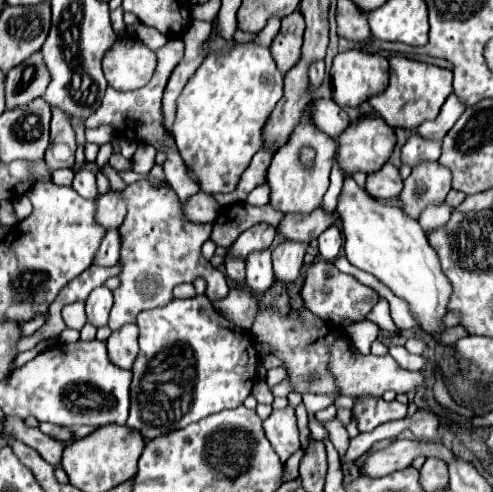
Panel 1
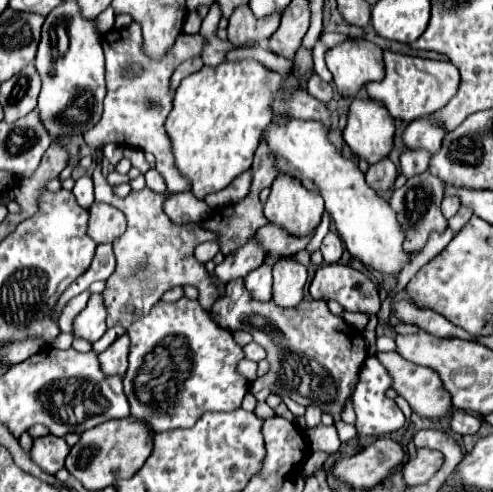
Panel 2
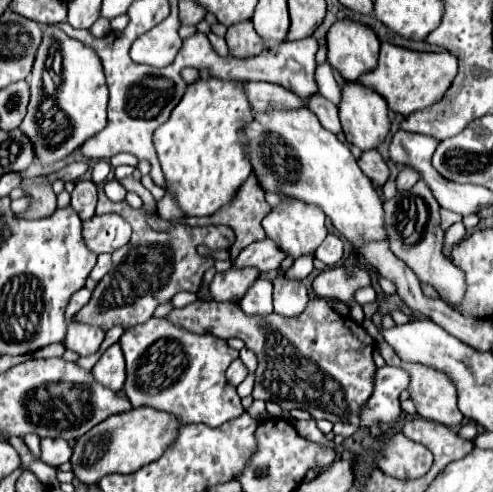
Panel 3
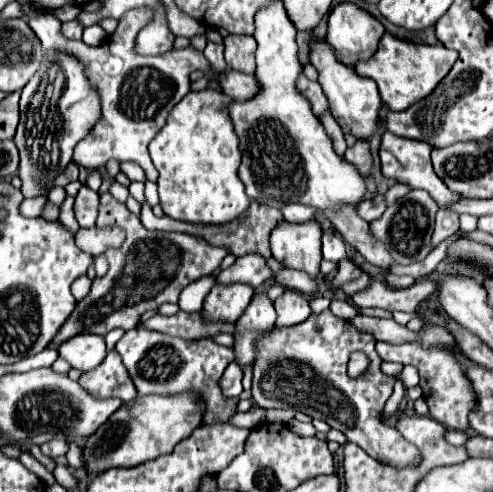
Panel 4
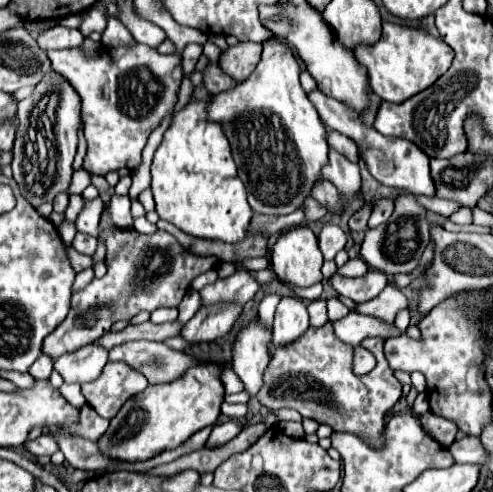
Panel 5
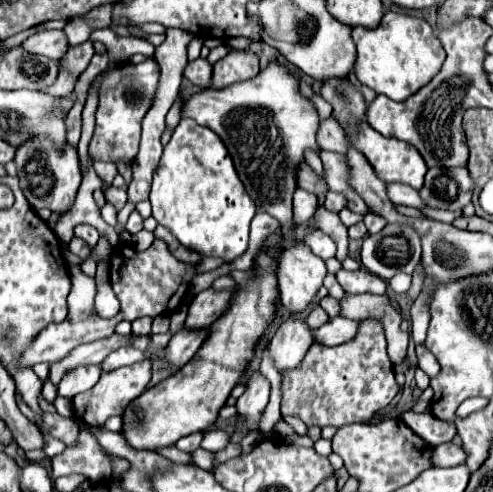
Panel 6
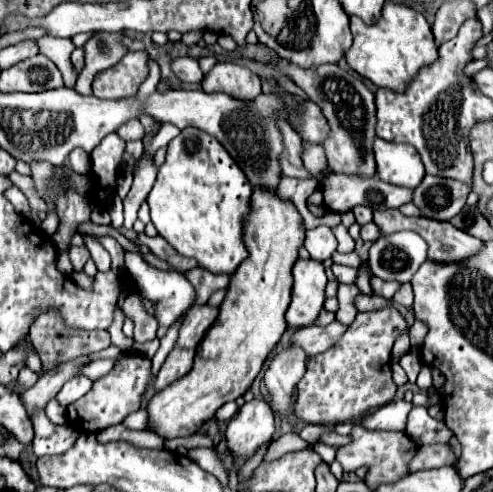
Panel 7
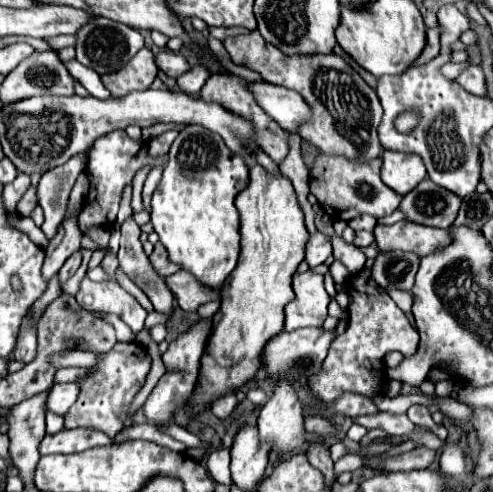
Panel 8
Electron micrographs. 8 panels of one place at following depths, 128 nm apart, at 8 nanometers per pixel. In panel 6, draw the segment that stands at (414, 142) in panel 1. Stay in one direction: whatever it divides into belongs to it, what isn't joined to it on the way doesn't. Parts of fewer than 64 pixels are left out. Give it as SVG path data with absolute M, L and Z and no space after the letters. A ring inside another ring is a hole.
M368 212L364 216L364 224L368 228L368 234L376 234L380 232L384 226L386 226L386 220L380 216L380 214L374 214L374 212Z

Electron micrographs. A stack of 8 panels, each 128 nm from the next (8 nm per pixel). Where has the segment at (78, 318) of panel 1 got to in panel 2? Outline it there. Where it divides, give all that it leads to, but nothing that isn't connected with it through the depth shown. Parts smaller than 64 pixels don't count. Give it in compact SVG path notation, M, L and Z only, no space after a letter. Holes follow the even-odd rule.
M86 290L86 292L74 296L74 298L66 304L66 308L62 310L62 316L60 316L60 320L58 320L62 332L72 332L72 330L74 330L74 328L72 328L72 322L74 322L74 318L78 316L78 312L84 310L84 306L86 306L86 302L88 302L88 296L90 296L90 292Z

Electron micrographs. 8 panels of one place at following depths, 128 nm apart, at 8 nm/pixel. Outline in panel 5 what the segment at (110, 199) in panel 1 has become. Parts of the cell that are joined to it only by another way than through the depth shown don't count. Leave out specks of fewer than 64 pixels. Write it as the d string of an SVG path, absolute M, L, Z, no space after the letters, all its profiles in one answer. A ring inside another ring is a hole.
M76 234L72 246L80 252L80 254L88 254L92 256L96 252L96 246L98 246L98 238L92 238L92 236L84 236L84 234Z

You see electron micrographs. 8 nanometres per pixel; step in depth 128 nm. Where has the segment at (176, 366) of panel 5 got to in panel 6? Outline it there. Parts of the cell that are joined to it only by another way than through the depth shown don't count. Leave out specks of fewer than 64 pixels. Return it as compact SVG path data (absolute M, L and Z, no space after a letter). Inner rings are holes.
M126 346L126 348L118 348L114 350L104 362L102 362L102 370L104 372L110 372L114 368L120 368L120 366L128 366L128 364L136 364L136 362L142 362L142 360L148 360L148 356L134 348L134 346Z

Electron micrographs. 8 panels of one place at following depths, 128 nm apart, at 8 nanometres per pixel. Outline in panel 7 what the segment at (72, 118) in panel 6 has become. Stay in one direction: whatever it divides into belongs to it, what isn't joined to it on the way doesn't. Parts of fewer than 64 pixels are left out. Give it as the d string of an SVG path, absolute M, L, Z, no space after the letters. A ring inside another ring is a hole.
M96 32L84 46L84 52L86 52L86 66L84 70L80 72L78 80L76 80L76 86L74 90L78 94L84 94L84 96L90 96L92 94L92 78L102 72L102 70L108 70L112 68L114 64L120 62L120 58L128 52L124 46L122 46L122 32L118 34L110 34L110 32ZM74 149L68 157L69 167L76 173L86 175L90 171L90 156L83 149Z

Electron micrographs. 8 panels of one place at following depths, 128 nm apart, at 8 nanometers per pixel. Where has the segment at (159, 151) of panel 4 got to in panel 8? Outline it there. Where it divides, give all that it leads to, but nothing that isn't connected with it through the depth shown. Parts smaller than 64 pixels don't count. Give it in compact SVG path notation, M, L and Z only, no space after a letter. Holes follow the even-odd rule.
M186 126L172 142L158 188L152 194L152 226L172 262L192 272L202 284L220 288L236 268L240 254L238 210L234 198L248 186L248 168L220 136L200 126Z

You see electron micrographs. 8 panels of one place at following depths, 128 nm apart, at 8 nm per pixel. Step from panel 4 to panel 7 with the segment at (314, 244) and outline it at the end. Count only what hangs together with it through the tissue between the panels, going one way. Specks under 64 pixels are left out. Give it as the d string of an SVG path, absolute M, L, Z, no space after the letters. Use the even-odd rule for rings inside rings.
M298 258L292 268L292 302L286 310L286 322L290 326L308 326L318 318L324 306L326 272L322 262L312 258Z

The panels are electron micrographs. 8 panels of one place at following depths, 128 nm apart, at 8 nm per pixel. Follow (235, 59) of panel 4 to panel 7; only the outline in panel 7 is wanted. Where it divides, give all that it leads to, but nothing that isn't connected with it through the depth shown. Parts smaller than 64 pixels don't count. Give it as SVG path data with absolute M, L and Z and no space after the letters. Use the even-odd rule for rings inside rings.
M218 62L202 80L204 92L228 92L230 96L252 100L256 98L260 88L260 78L246 66L238 66L232 62Z

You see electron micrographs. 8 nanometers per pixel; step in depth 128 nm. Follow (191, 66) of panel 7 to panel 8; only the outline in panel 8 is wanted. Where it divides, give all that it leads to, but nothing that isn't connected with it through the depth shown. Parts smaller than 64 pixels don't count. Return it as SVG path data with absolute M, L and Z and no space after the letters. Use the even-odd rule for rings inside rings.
M172 50L160 52L160 54L156 56L156 66L158 66L160 70L164 70L164 72L166 72L168 76L172 76L172 78L178 78L178 76L182 76L184 72L190 70L188 60L186 60L180 52L172 52Z

